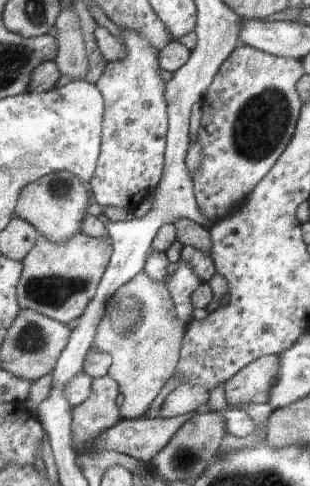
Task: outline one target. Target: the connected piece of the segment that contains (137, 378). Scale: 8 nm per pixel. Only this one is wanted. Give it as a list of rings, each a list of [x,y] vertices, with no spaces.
[[[146,269],[110,298],[94,349],[114,358],[110,375],[122,387],[122,413],[127,420],[146,418],[151,411],[166,381],[178,370],[184,337],[185,326],[176,319],[165,281],[156,280]]]

